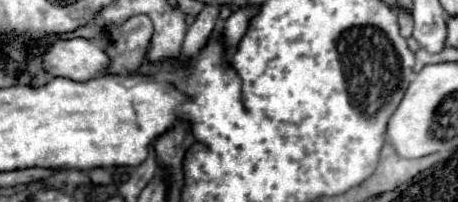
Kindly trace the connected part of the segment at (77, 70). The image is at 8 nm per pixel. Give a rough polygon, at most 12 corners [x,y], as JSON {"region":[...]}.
{"region":[[58,39],[42,65],[52,77],[88,81],[108,55],[88,39]]}

